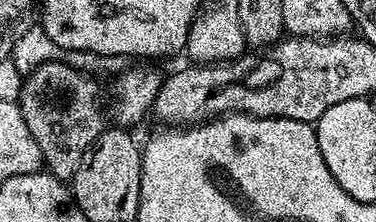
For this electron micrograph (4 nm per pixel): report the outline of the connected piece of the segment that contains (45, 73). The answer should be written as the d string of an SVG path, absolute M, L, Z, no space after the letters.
M60 61L43 63L27 74L19 105L39 152L44 169L62 180L72 180L89 145L107 129L107 114L101 111L101 86L96 77Z

